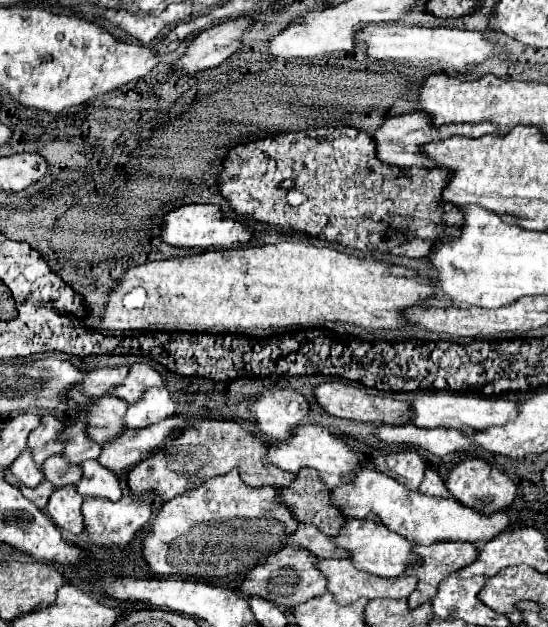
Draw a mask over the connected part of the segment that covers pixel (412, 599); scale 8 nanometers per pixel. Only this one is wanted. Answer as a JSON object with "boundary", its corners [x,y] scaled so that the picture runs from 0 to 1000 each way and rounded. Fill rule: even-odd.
{"boundary":[[[808,863],[808,866],[790,866],[783,872],[757,872],[757,882],[772,892],[772,898],[765,904],[746,904],[743,917],[757,917],[765,923],[761,930],[761,943],[754,943],[746,949],[746,968],[765,968],[779,959],[790,955],[790,949],[797,946],[797,936],[801,930],[816,920],[816,917],[827,917],[834,914],[841,904],[852,904],[863,892],[870,892],[874,885],[874,876],[859,866],[830,866],[830,863]]]}

